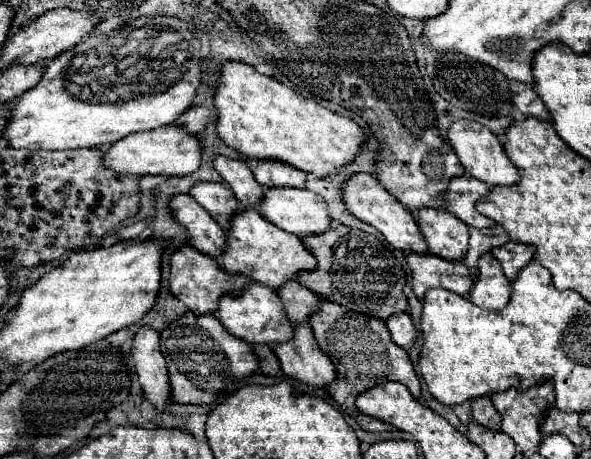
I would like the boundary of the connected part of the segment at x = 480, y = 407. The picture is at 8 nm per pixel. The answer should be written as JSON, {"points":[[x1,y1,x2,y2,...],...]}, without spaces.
{"points":[[481,396,479,400,473,400,471,410,473,410,473,420,475,422,479,422,487,428,493,428,493,430,501,430,501,416,495,410,489,396]]}

